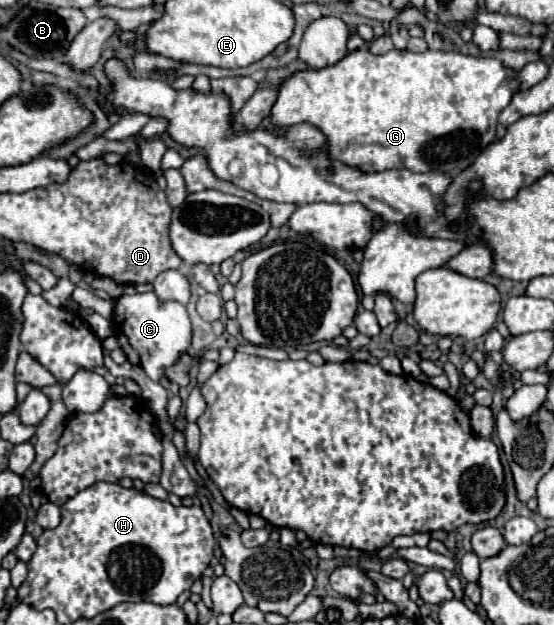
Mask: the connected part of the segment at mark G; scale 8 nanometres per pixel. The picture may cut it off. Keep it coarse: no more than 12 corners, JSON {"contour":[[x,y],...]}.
{"contour":[[368,48],[280,84],[364,172],[458,174],[496,138],[518,70]]}

